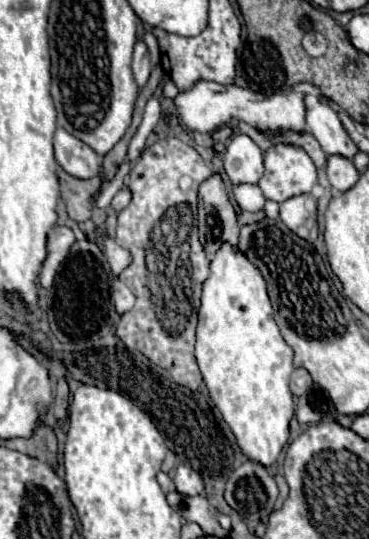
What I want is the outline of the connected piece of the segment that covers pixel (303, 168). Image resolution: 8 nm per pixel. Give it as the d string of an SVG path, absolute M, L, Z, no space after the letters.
M276 145L268 149L264 167L264 179L258 185L266 199L282 203L290 197L310 193L316 185L316 167L298 147Z

